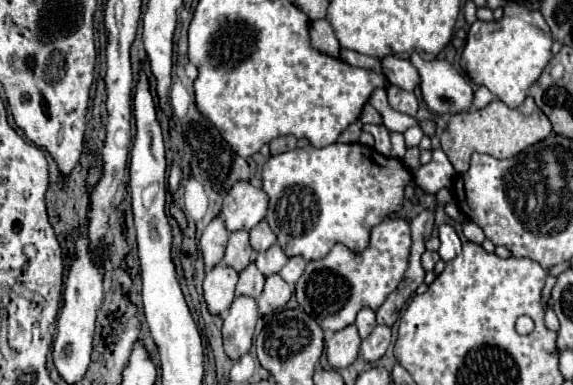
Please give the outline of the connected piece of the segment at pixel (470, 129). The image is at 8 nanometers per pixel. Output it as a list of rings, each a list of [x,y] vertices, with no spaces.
[[[527,97],[517,109],[509,109],[503,101],[495,99],[495,101],[491,101],[491,105],[487,105],[483,109],[477,109],[477,111],[471,109],[467,113],[453,115],[447,129],[441,135],[441,149],[449,157],[453,169],[457,173],[465,173],[473,151],[493,155],[497,159],[507,159],[507,157],[515,157],[529,145],[549,137],[549,133],[551,133],[549,119],[535,105],[535,101],[531,97]]]

